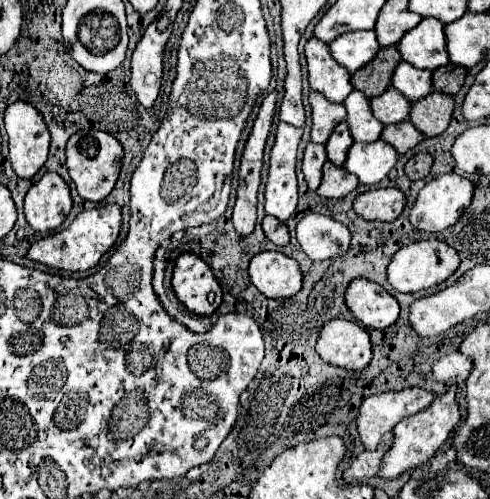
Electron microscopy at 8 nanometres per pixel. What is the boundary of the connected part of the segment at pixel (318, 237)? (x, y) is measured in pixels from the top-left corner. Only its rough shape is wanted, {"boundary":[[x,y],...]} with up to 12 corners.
{"boundary":[[310,212],[296,238],[310,260],[328,260],[350,246],[350,230]]}

